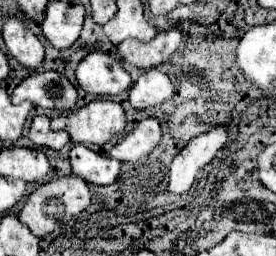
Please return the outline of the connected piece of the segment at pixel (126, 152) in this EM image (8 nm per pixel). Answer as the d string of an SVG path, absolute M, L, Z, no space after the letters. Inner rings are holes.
M145 118L129 134L125 134L123 140L109 150L109 154L121 162L135 160L139 156L147 156L159 144L159 140L161 140L159 120L157 118Z

